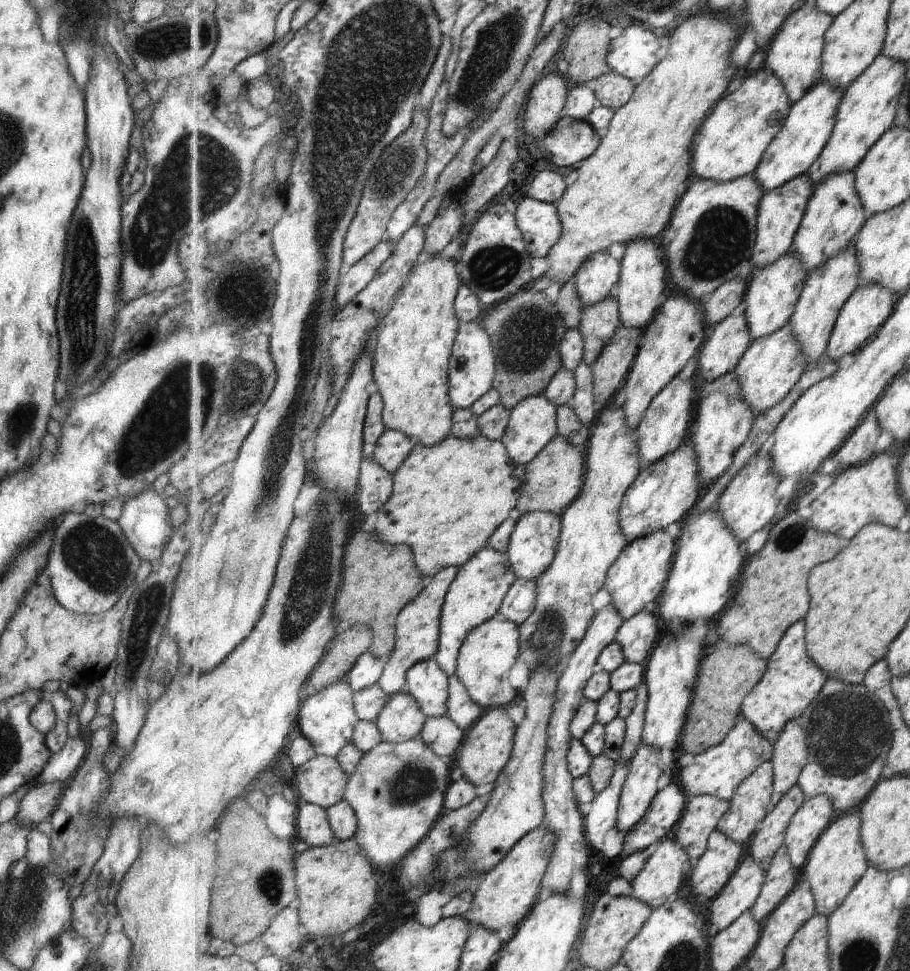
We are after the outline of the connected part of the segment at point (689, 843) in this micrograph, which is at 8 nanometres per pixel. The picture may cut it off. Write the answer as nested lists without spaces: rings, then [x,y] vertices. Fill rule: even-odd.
[[[713,795],[690,796],[681,820],[672,829],[673,838],[691,858],[700,859],[708,849],[709,837],[717,830],[729,807],[729,801]]]

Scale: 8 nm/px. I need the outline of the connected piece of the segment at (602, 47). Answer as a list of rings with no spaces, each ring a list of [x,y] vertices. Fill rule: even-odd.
[[[592,18],[569,31],[563,54],[565,54],[564,60],[569,62],[569,74],[573,76],[572,80],[577,80],[579,84],[586,83],[612,71],[608,63],[608,54],[612,46],[612,39],[609,38],[611,26],[613,25],[603,18]]]

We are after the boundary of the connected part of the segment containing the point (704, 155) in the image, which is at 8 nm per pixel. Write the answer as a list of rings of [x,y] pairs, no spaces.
[[[749,73],[714,106],[701,127],[701,132],[696,134],[696,145],[693,151],[695,178],[732,181],[742,176],[753,175],[777,133],[784,128],[792,106],[793,100],[784,82],[775,73]]]

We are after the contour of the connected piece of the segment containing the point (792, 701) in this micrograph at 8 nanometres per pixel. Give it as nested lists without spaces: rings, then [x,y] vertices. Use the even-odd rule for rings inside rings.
[[[804,620],[788,628],[776,652],[768,660],[768,672],[748,694],[742,706],[741,718],[749,719],[773,746],[788,722],[799,718],[816,701],[829,679],[828,674],[809,656],[807,632]]]

